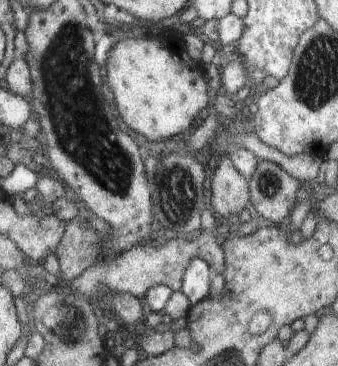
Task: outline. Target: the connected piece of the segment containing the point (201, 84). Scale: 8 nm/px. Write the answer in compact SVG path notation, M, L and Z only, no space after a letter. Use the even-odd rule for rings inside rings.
M163 34L158 35L158 37L133 37L133 38L125 38L125 40L119 40L119 44L115 46L115 48L111 48L107 64L105 64L105 68L107 68L107 82L109 82L109 88L111 88L111 92L113 92L113 96L115 96L115 106L117 106L117 112L119 112L119 116L123 119L128 129L134 130L142 136L145 136L147 140L165 140L166 138L171 138L171 136L175 136L177 134L181 134L187 131L196 120L197 116L200 116L201 112L205 112L206 109L209 109L209 94L208 87L209 82L205 79L205 68L202 68L200 61L195 61L189 57L186 53L185 58L181 56L180 53L176 53L172 48L163 44L163 40L171 40L171 38L167 38L167 36L163 36Z

